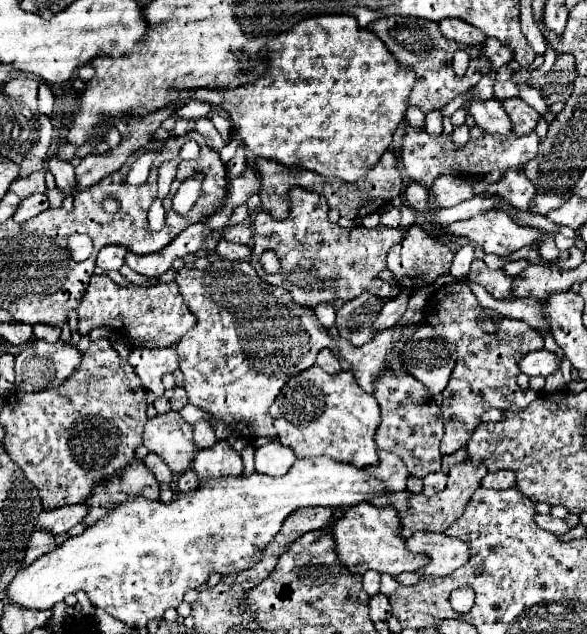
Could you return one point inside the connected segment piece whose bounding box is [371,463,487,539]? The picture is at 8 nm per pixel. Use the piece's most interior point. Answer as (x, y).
(416, 512)

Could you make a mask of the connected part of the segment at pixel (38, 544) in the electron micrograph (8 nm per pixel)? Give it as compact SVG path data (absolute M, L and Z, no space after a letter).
M35 531L31 537L29 537L29 543L25 547L25 555L21 559L21 567L29 565L31 561L39 559L41 555L53 551L57 545L55 545L55 539L51 533L41 533L41 531Z

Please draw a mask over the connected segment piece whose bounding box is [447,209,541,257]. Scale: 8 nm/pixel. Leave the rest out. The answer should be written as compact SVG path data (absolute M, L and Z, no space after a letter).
M489 211L467 221L457 221L447 227L447 233L467 237L479 243L485 253L509 257L513 251L533 245L541 239L541 231L515 223L505 211Z

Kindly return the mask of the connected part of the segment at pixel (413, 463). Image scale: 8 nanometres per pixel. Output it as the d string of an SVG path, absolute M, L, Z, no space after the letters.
M395 353L387 369L375 379L373 397L381 407L381 425L375 433L377 447L397 453L405 461L413 477L425 477L435 469L441 469L441 453L439 453L439 443L443 437L441 409L435 403L433 395L429 395L427 387L413 375L409 375L407 369L403 369L401 353Z

